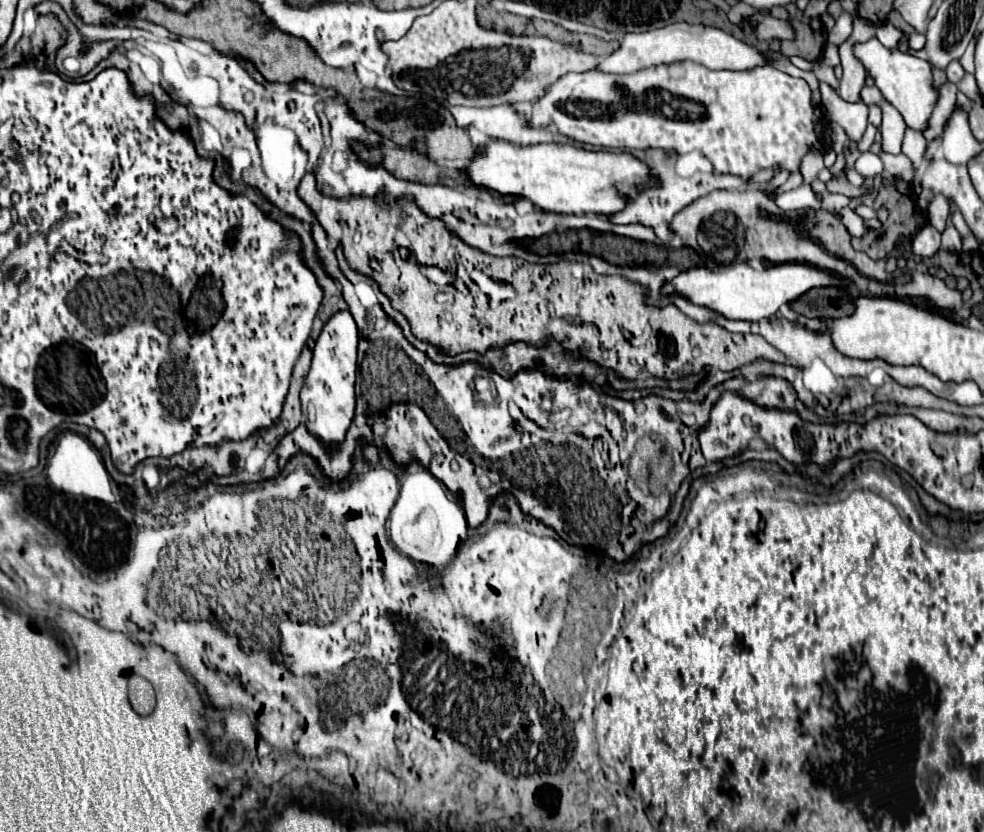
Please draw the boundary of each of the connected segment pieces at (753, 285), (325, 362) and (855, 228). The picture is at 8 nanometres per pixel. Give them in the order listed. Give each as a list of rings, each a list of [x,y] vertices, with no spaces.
[[[735,263],[731,267],[723,269],[711,269],[711,267],[693,267],[687,273],[677,275],[671,279],[663,293],[677,291],[679,295],[685,295],[695,305],[707,305],[715,309],[717,313],[725,315],[727,319],[747,319],[747,321],[759,321],[759,317],[771,317],[777,313],[777,309],[799,295],[803,295],[811,287],[827,287],[827,285],[839,285],[839,279],[831,277],[829,273],[803,265],[803,263],[783,263],[773,265],[765,271],[755,271],[747,267],[745,263]]]
[[[339,311],[325,323],[325,329],[321,331],[313,349],[311,371],[305,379],[305,387],[301,389],[301,407],[307,417],[307,429],[313,435],[317,433],[317,439],[321,439],[325,445],[343,441],[355,415],[357,341],[359,331],[353,315],[349,311]]]
[[[845,207],[845,209],[839,213],[839,217],[841,217],[843,225],[849,229],[849,233],[851,233],[853,237],[861,237],[863,233],[867,233],[867,227],[863,225],[863,219],[861,219],[851,207]]]

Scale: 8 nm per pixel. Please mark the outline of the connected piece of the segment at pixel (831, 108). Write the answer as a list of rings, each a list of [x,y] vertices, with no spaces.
[[[821,83],[821,95],[823,95],[823,107],[831,113],[833,121],[839,123],[847,131],[849,139],[859,141],[867,127],[869,107],[863,101],[859,101],[859,103],[843,101],[839,97],[839,93],[827,83]]]

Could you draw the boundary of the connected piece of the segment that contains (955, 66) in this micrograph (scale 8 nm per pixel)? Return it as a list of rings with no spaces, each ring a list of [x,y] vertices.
[[[951,61],[947,67],[947,77],[951,83],[961,83],[961,79],[965,77],[965,69],[961,67],[959,61]]]

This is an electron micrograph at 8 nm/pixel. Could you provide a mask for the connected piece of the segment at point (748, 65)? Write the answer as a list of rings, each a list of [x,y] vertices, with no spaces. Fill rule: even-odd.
[[[673,23],[663,29],[647,31],[647,33],[627,33],[621,41],[619,51],[605,57],[601,63],[601,71],[605,73],[635,73],[645,67],[653,65],[671,65],[677,61],[693,61],[699,65],[705,65],[711,71],[717,69],[737,69],[737,71],[749,71],[757,65],[769,65],[769,59],[757,51],[753,45],[747,45],[733,35],[705,25],[687,25],[687,23]]]

